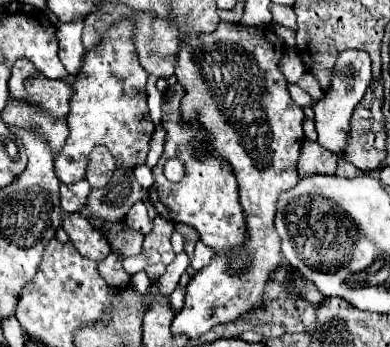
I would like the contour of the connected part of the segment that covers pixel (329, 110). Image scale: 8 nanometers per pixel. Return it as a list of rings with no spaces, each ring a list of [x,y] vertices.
[[[342,51],[336,59],[336,65],[332,69],[332,85],[324,91],[324,97],[314,103],[314,123],[318,131],[318,143],[324,145],[328,151],[342,153],[346,139],[348,139],[348,129],[350,129],[350,117],[356,105],[362,101],[366,87],[372,81],[370,73],[370,57],[364,51]]]

